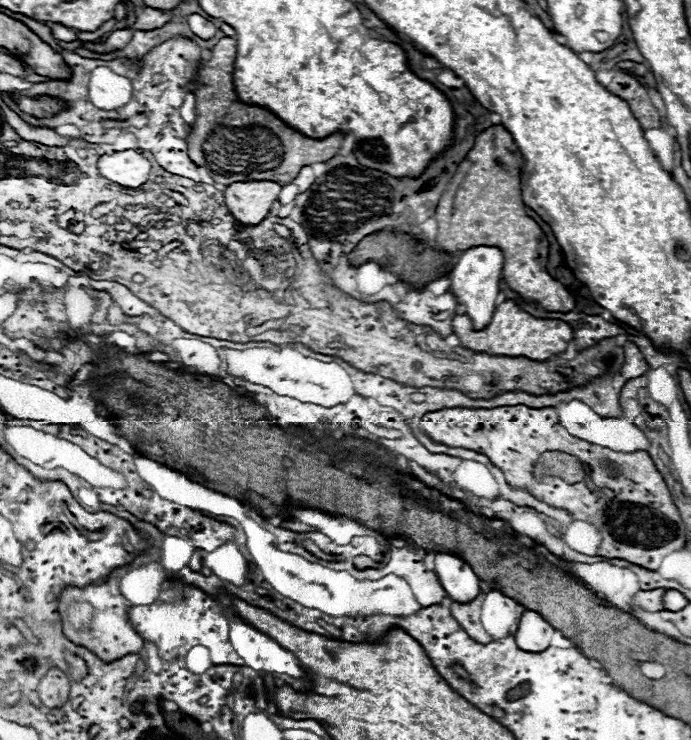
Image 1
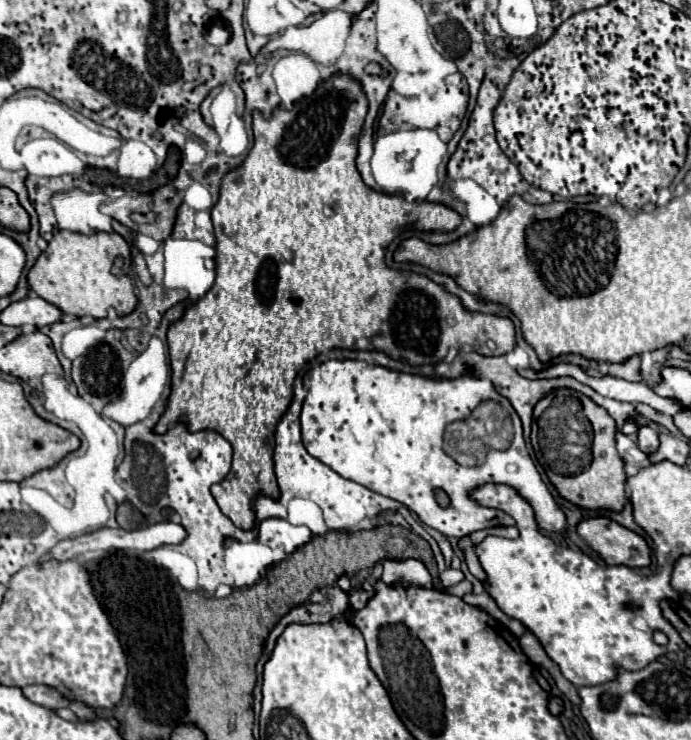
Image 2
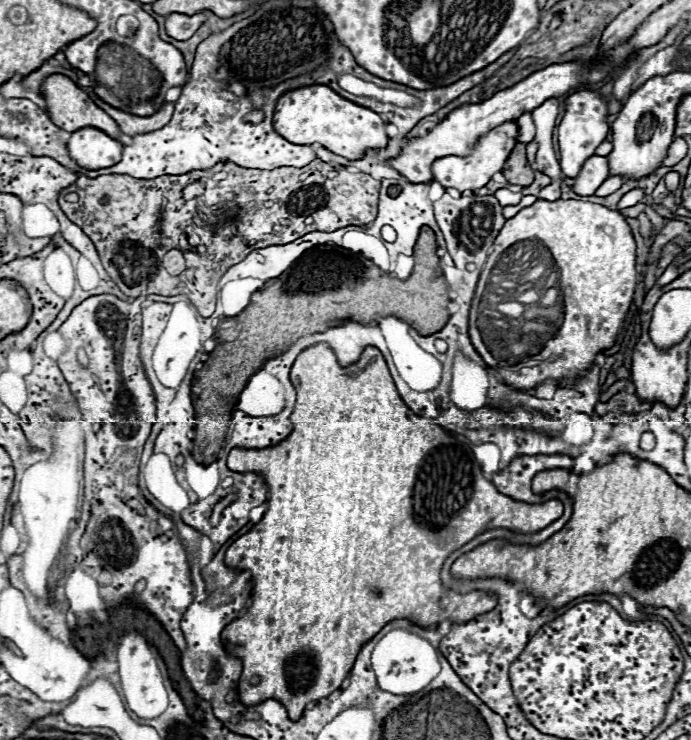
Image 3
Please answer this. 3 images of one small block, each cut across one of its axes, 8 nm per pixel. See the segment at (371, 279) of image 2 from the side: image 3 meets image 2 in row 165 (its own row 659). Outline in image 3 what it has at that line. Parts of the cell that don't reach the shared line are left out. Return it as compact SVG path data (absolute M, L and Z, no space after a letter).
M314 344L298 354L298 358L292 364L292 384L296 386L296 406L292 412L292 434L282 440L278 446L270 448L232 448L228 454L228 468L234 472L260 472L268 484L268 510L264 518L244 536L240 536L228 550L226 550L226 564L240 570L252 572L252 606L248 608L246 616L232 620L222 630L222 642L224 648L238 656L244 664L242 676L238 680L238 692L240 700L246 706L256 706L268 698L274 698L282 702L288 710L288 716L296 720L304 706L310 702L316 702L320 698L330 696L334 690L340 690L342 682L348 678L354 660L360 652L360 648L382 630L384 624L396 618L410 618L418 622L420 626L432 626L440 624L442 620L452 620L454 624L470 620L478 614L490 612L498 604L498 596L486 594L480 590L474 592L452 592L444 588L440 580L440 570L444 560L470 542L474 538L474 524L540 524L540 530L552 524L556 518L562 516L562 502L560 500L548 500L544 504L526 506L526 502L514 502L514 498L504 496L496 490L496 486L484 478L482 468L478 460L474 458L468 444L446 432L442 426L430 420L418 418L400 398L394 380L390 378L388 366L380 354L378 348L366 346L360 358L350 366L340 366L336 360L336 354L326 344Z

